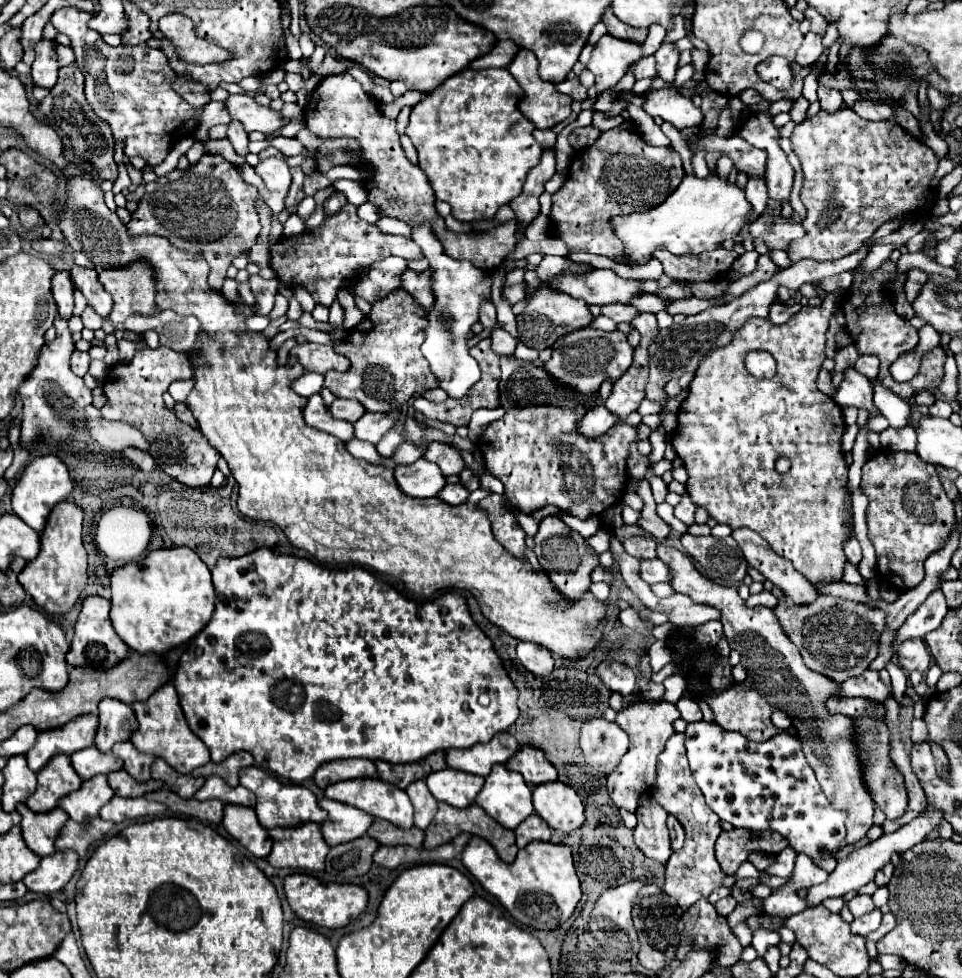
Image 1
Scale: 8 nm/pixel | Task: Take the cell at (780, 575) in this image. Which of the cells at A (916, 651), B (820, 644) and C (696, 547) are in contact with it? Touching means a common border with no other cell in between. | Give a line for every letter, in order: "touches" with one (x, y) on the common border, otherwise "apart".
A: apart
B: touches (800, 604)
C: touches (740, 549)

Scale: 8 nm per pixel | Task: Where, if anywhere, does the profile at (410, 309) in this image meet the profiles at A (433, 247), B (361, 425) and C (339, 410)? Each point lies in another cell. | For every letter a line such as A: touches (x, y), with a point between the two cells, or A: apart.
A: touches (423, 353)
B: touches (383, 412)
C: touches (354, 400)

